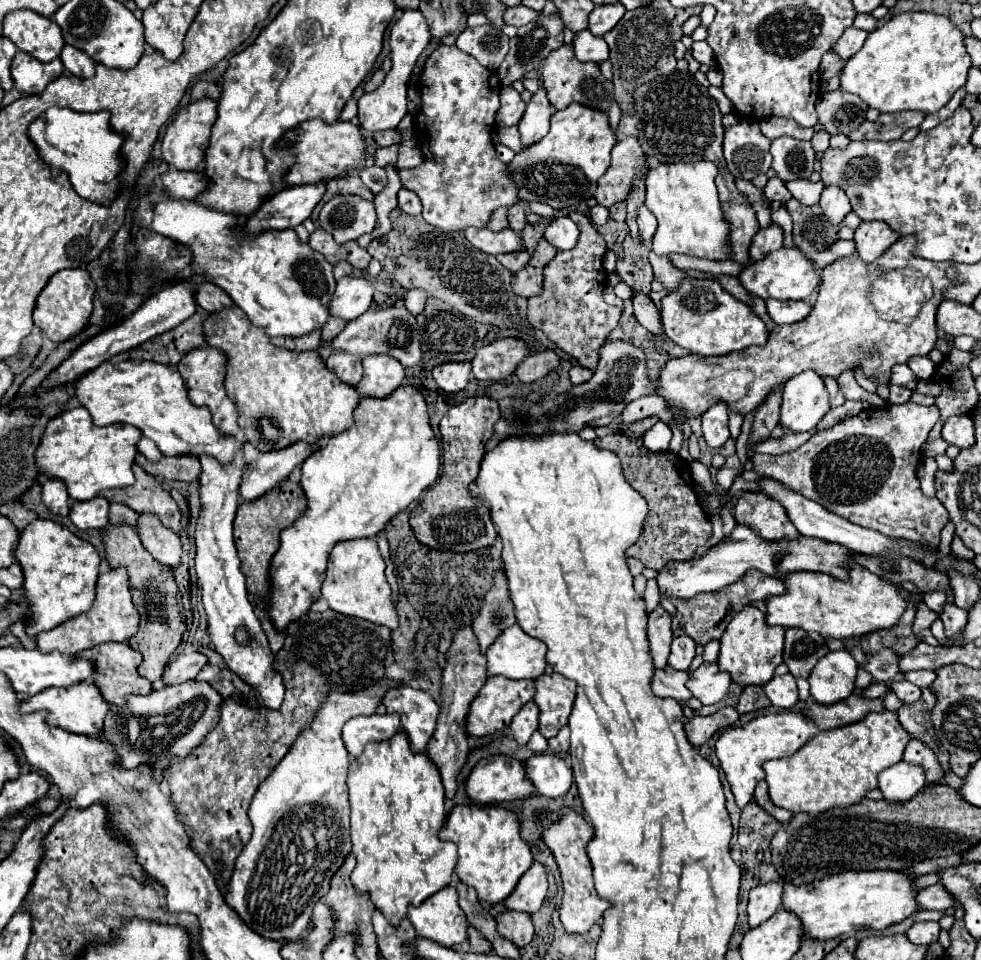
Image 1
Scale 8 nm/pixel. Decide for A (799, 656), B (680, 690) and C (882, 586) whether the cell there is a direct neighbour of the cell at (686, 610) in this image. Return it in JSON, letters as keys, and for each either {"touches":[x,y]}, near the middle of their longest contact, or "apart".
{"A":"apart","B":"apart","C":{"touches":[780,593]}}

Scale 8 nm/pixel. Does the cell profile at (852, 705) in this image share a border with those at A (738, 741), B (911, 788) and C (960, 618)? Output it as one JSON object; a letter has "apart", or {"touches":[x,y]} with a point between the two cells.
{"A":{"touches":[811,719]},"B":"apart","C":"apart"}

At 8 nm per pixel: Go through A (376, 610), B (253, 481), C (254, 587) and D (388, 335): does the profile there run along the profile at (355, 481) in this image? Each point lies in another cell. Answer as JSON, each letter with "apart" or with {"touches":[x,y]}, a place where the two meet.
{"A":{"touches":[331,552]},"B":{"touches":[311,454]},"C":{"touches":[275,552]},"D":{"touches":[387,355]}}

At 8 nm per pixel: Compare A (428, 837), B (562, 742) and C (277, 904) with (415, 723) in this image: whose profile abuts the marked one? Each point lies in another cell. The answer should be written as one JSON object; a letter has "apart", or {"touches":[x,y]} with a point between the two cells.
{"A":{"touches":[410,743]},"B":"apart","C":{"touches":[390,689]}}

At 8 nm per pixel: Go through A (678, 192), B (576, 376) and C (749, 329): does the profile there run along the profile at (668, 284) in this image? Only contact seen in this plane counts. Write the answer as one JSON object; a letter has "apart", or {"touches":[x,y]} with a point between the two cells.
{"A":{"touches":[659,255]},"B":"apart","C":{"touches":[679,286]}}

